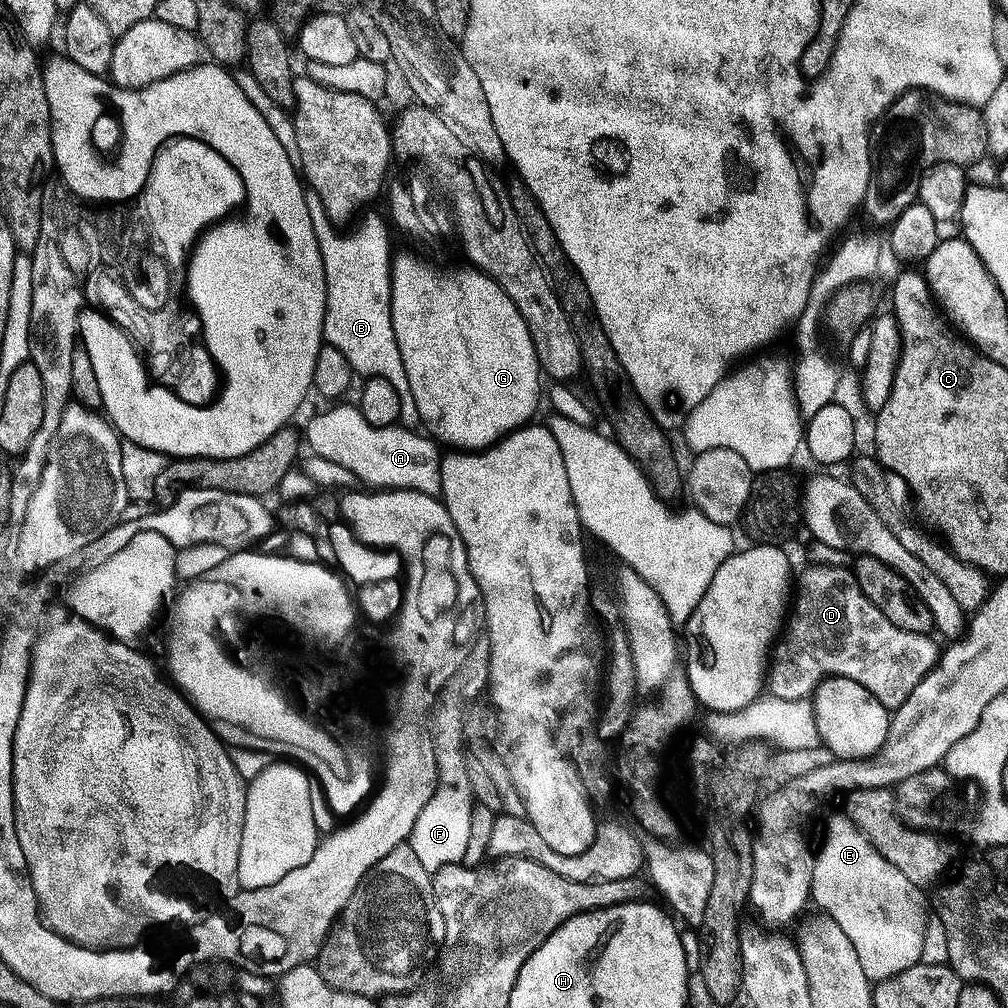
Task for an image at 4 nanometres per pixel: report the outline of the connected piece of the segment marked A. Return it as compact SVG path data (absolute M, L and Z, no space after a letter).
M332 406L329 412L316 416L308 424L308 436L306 432L306 444L312 447L312 456L326 458L326 462L338 462L342 470L350 470L350 474L361 485L372 490L391 490L394 492L420 492L423 496L440 496L440 462L441 449L435 439L427 435L419 436L419 431L403 426L394 428L375 428L366 422L366 418L360 413L359 407L340 408L344 406Z

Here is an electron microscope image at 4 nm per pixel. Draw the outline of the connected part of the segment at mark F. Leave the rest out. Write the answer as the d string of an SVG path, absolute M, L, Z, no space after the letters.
M462 760L454 766L448 765L441 771L438 790L434 798L415 823L409 844L414 848L414 853L421 859L422 866L430 873L448 865L461 864L470 842L471 819L475 808L475 792L473 790L475 775L470 764Z

